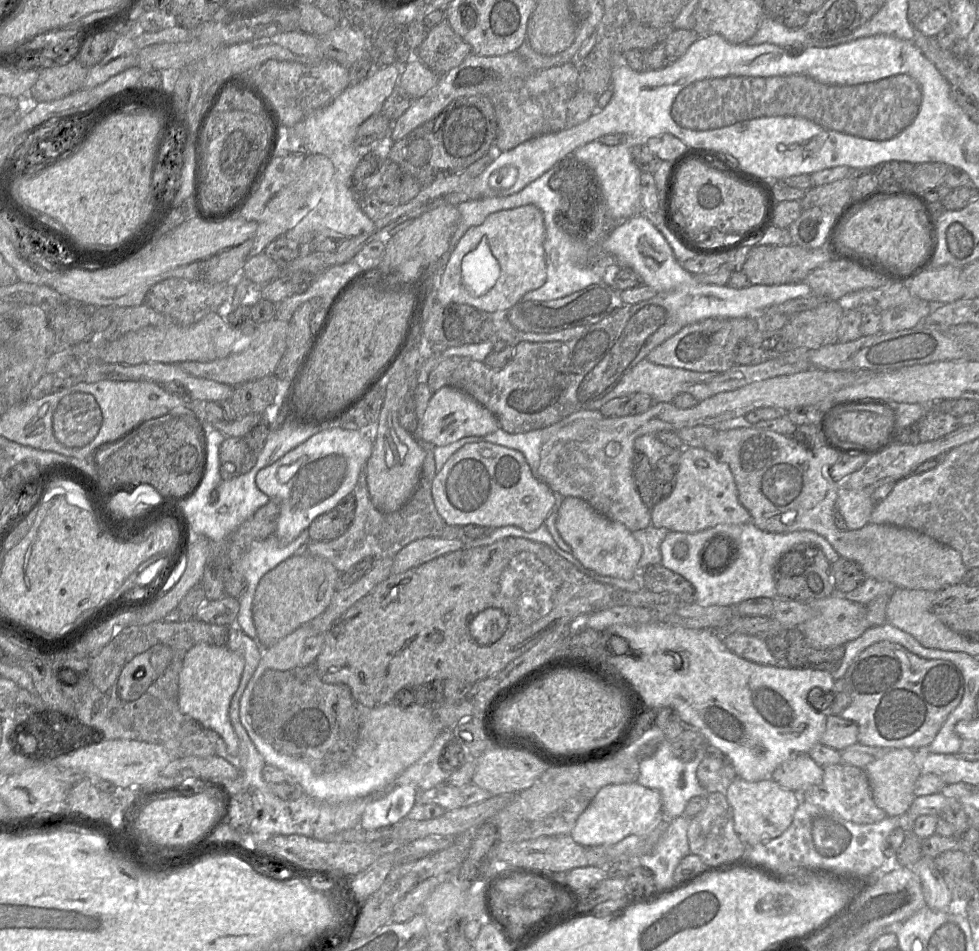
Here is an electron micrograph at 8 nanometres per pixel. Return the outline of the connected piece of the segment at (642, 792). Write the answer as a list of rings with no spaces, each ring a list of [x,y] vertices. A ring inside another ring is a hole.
[[[637,782],[601,788],[577,819],[570,835],[584,847],[612,845],[631,835],[645,835],[664,822],[661,794]]]

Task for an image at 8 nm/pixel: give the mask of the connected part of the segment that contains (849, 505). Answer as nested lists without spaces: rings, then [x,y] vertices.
[[[839,484],[835,511],[842,515],[847,530],[858,530],[869,523],[874,508],[871,493],[871,489],[852,490]]]

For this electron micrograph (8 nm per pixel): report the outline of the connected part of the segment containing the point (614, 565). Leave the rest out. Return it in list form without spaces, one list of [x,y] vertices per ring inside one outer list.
[[[564,497],[558,510],[556,528],[561,537],[570,545],[573,556],[584,567],[603,576],[624,580],[632,579],[638,574],[638,562],[642,556],[642,546],[634,534],[622,523],[613,521],[596,511],[585,500],[577,497]]]

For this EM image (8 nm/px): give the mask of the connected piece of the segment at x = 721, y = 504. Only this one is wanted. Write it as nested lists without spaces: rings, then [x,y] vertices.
[[[684,447],[680,466],[674,478],[671,495],[651,509],[651,525],[673,532],[696,533],[720,524],[740,525],[751,523],[751,516],[738,499],[734,477],[726,463],[719,462],[704,448]]]

